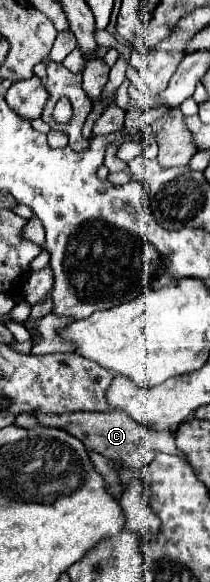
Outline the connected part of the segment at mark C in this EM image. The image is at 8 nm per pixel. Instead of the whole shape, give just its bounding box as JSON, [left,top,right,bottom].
[32,410,182,470]

